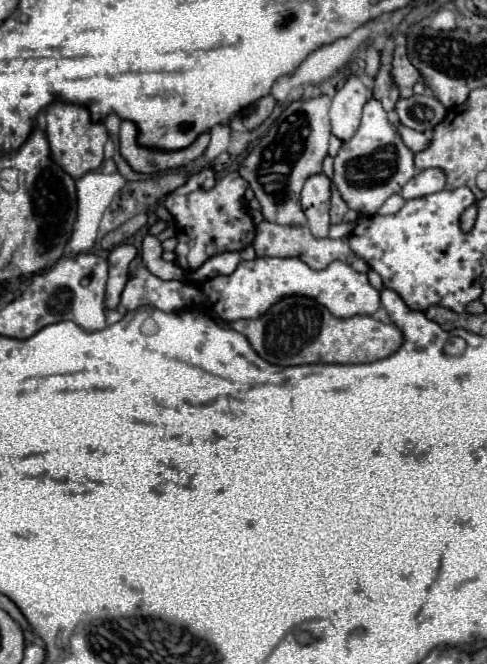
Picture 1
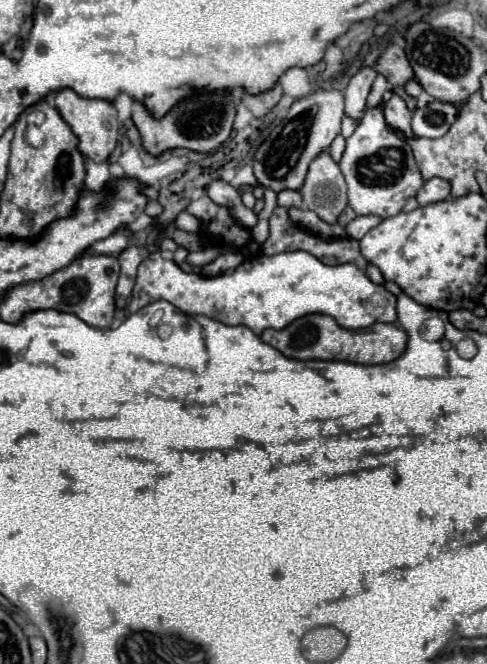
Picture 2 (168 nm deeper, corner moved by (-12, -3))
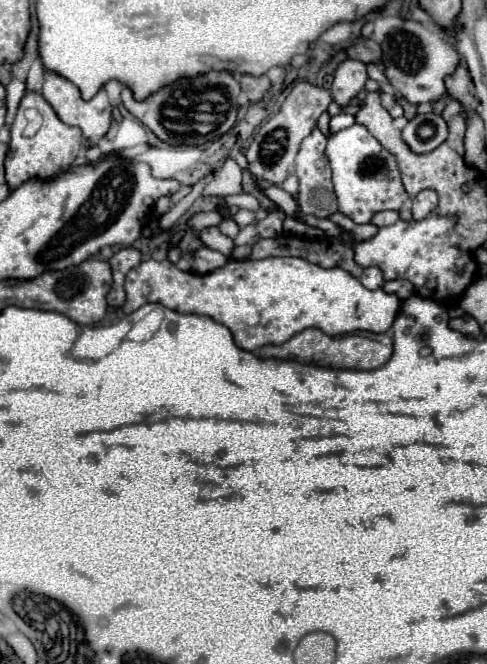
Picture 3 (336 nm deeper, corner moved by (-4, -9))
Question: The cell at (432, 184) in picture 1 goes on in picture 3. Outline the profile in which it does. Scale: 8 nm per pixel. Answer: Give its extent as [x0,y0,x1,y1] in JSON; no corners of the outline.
[412,189,438,221]

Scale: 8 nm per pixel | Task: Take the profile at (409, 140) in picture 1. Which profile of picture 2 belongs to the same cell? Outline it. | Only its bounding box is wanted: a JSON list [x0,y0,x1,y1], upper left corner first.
[384,95,416,139]

